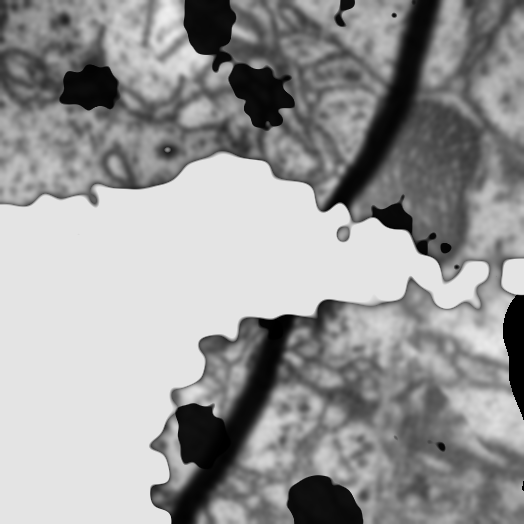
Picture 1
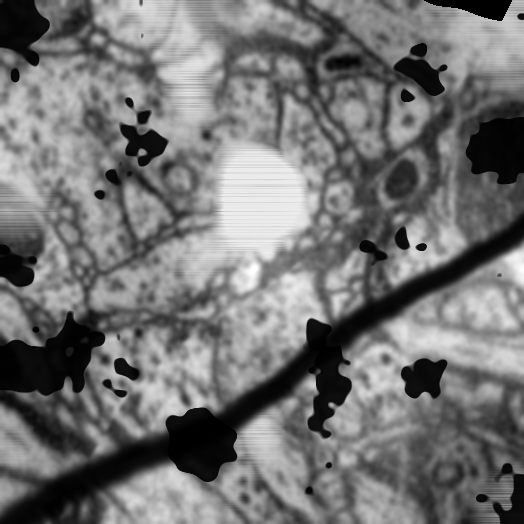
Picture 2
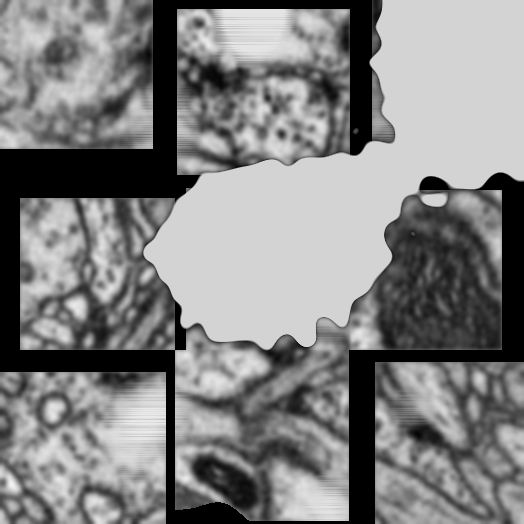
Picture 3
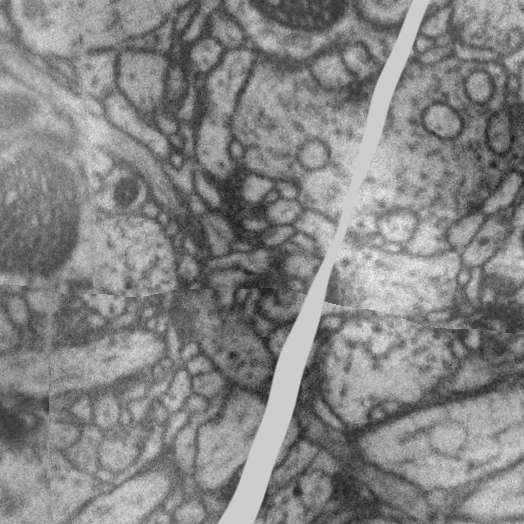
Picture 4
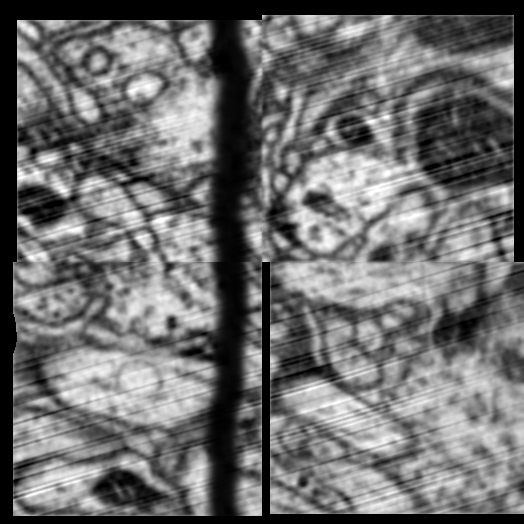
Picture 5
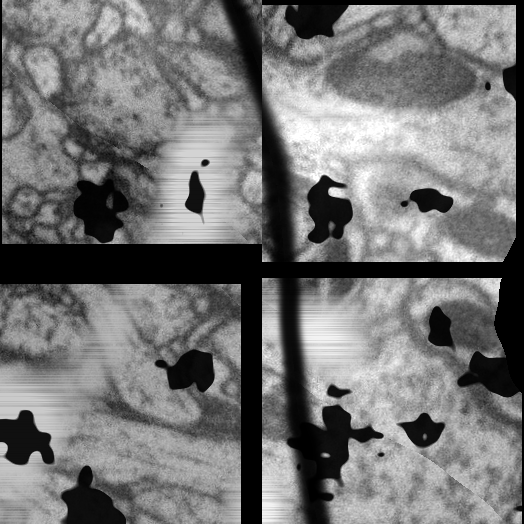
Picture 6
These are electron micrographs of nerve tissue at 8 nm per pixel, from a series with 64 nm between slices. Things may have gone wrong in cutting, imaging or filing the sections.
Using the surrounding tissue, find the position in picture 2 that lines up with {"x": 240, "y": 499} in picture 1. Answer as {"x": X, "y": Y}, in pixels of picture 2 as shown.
{"x": 278, "y": 418}

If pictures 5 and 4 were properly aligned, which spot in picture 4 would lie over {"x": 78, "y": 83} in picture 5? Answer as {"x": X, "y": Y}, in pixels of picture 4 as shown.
{"x": 500, "y": 109}

